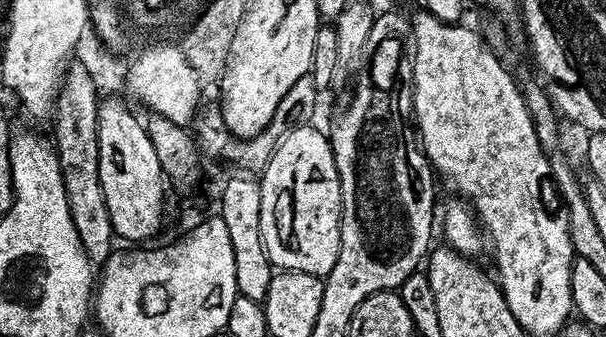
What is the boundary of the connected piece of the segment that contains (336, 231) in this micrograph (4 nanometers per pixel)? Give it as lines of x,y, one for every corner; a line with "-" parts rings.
314,125
292,129
292,133
288,133
288,137
284,137
284,141
280,141
280,145
274,151
273,155
265,160
266,172
260,175
262,185
262,192
260,193
260,233
264,241
266,256
270,258
271,264
273,264
275,268
284,271
312,273
319,277
327,275
332,269
332,265
336,265
336,257
340,253
340,233
342,232
342,194
340,193
340,181
343,176
338,172
340,163
339,160
334,158
334,148
331,140
327,138
323,132
322,135
314,128

